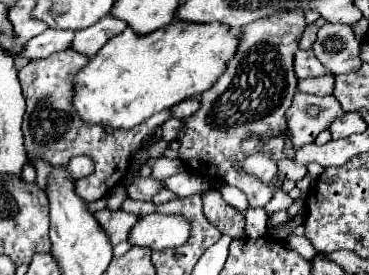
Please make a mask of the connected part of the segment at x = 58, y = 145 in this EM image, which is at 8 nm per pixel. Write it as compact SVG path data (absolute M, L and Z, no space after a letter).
M66 49L60 53L54 53L46 59L38 59L28 63L20 69L20 85L26 99L26 113L24 113L24 147L28 153L28 161L32 163L34 157L44 159L52 167L64 167L68 161L76 155L86 155L94 161L94 173L82 179L76 179L78 197L86 201L96 201L106 197L106 193L122 183L122 179L128 173L132 151L138 149L142 139L158 125L170 119L170 111L162 111L158 115L152 115L148 121L140 123L138 127L130 131L114 131L112 135L106 135L100 125L84 125L80 117L76 115L72 107L72 95L74 95L74 75L88 63L90 59L86 55L76 53L74 49Z

